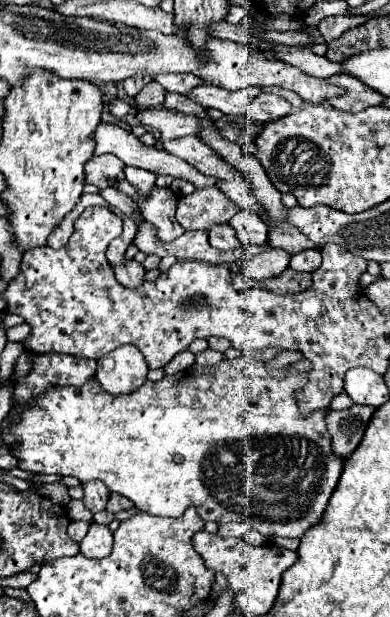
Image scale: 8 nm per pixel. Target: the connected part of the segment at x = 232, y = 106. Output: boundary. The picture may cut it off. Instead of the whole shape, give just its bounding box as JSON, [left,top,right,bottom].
[189,84,261,118]

